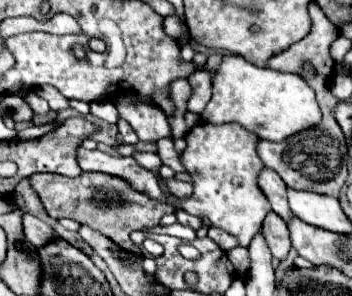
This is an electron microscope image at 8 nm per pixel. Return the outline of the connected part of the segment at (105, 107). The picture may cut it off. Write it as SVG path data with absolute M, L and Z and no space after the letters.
M108 100L92 102L92 104L90 104L90 114L96 116L96 118L102 118L102 120L106 120L106 122L112 122L112 124L118 120L118 110L116 110L116 106L114 106L112 102L108 102Z

